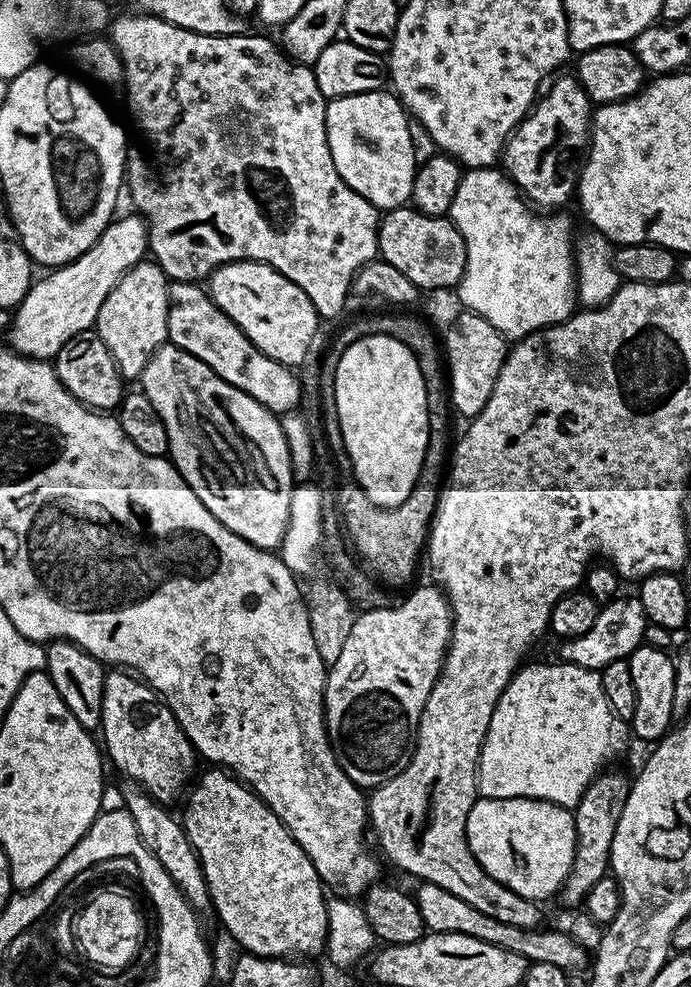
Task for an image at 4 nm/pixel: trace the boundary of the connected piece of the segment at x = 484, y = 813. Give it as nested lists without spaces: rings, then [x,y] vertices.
[[[478,798],[474,806],[470,806],[470,814],[466,818],[466,838],[474,858],[486,870],[490,878],[494,878],[502,886],[514,890],[514,894],[524,896],[528,900],[544,902],[547,896],[561,891],[568,871],[576,857],[576,827],[572,821],[572,812],[551,804],[545,800],[530,798]]]

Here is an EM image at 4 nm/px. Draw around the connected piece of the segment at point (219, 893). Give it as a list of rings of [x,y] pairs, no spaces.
[[[219,766],[207,770],[199,773],[200,785],[183,801],[182,823],[200,856],[217,918],[245,953],[273,958],[320,956],[327,942],[328,900],[314,862],[294,842],[278,814],[247,784]]]

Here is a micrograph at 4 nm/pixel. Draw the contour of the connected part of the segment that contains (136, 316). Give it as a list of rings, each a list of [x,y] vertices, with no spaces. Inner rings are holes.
[[[145,258],[133,266],[106,294],[106,302],[102,302],[102,310],[98,310],[98,318],[94,331],[110,350],[125,381],[139,381],[146,370],[146,362],[160,349],[169,343],[168,338],[168,275],[160,269],[159,264]]]

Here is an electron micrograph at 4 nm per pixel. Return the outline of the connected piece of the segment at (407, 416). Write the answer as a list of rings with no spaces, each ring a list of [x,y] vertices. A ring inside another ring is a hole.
[[[370,334],[369,336],[359,336],[338,358],[338,370],[334,374],[334,398],[336,399],[336,413],[344,443],[344,453],[348,455],[348,464],[354,475],[355,483],[362,486],[362,490],[374,502],[378,508],[396,508],[414,490],[416,481],[420,479],[420,471],[424,465],[424,455],[428,449],[428,399],[426,398],[426,382],[422,378],[422,370],[416,361],[416,355],[402,342],[398,342],[396,336],[387,336],[386,334]]]

